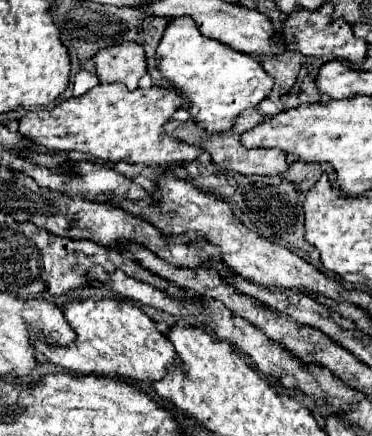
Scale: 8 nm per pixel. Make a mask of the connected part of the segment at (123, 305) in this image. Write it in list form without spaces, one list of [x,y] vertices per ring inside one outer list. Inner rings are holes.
[[[87,298],[69,302],[63,310],[65,320],[77,332],[77,340],[71,346],[49,346],[35,342],[37,352],[77,376],[119,376],[135,382],[157,382],[173,366],[175,350],[171,340],[155,328],[155,322],[131,302],[117,298]]]

